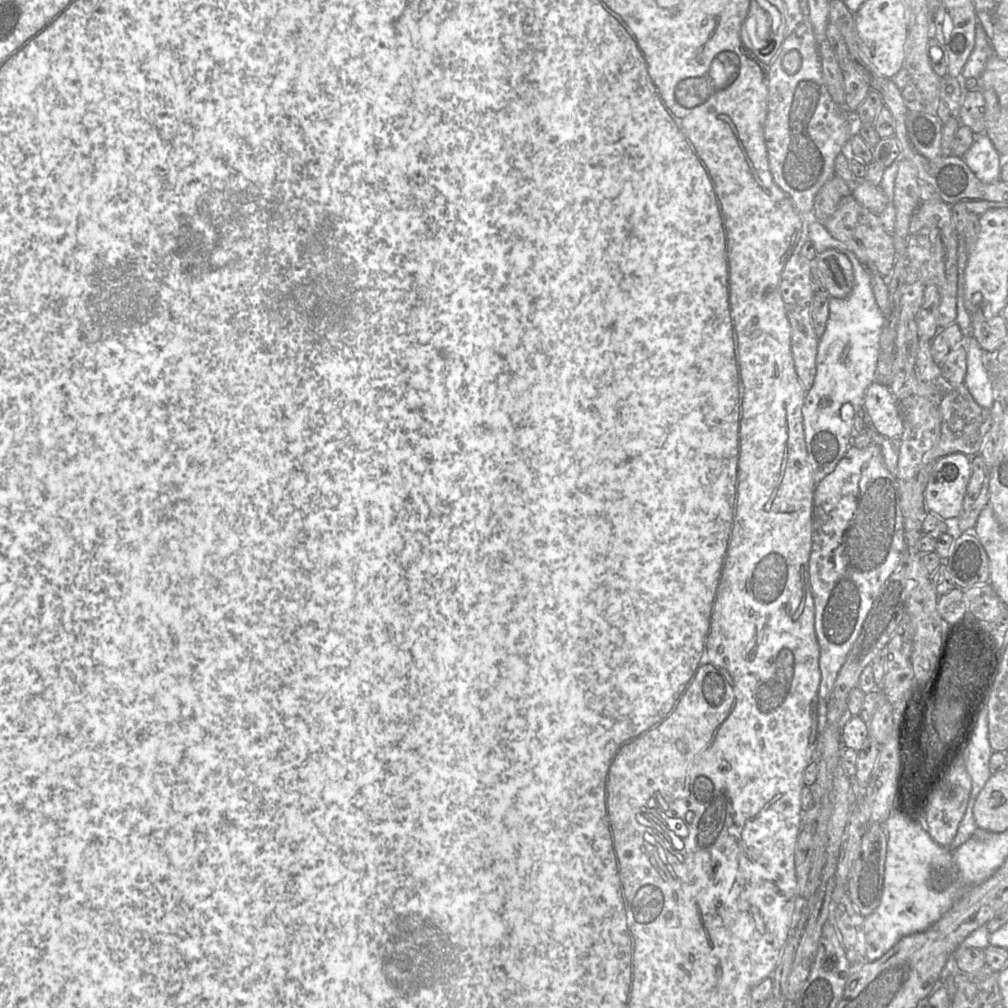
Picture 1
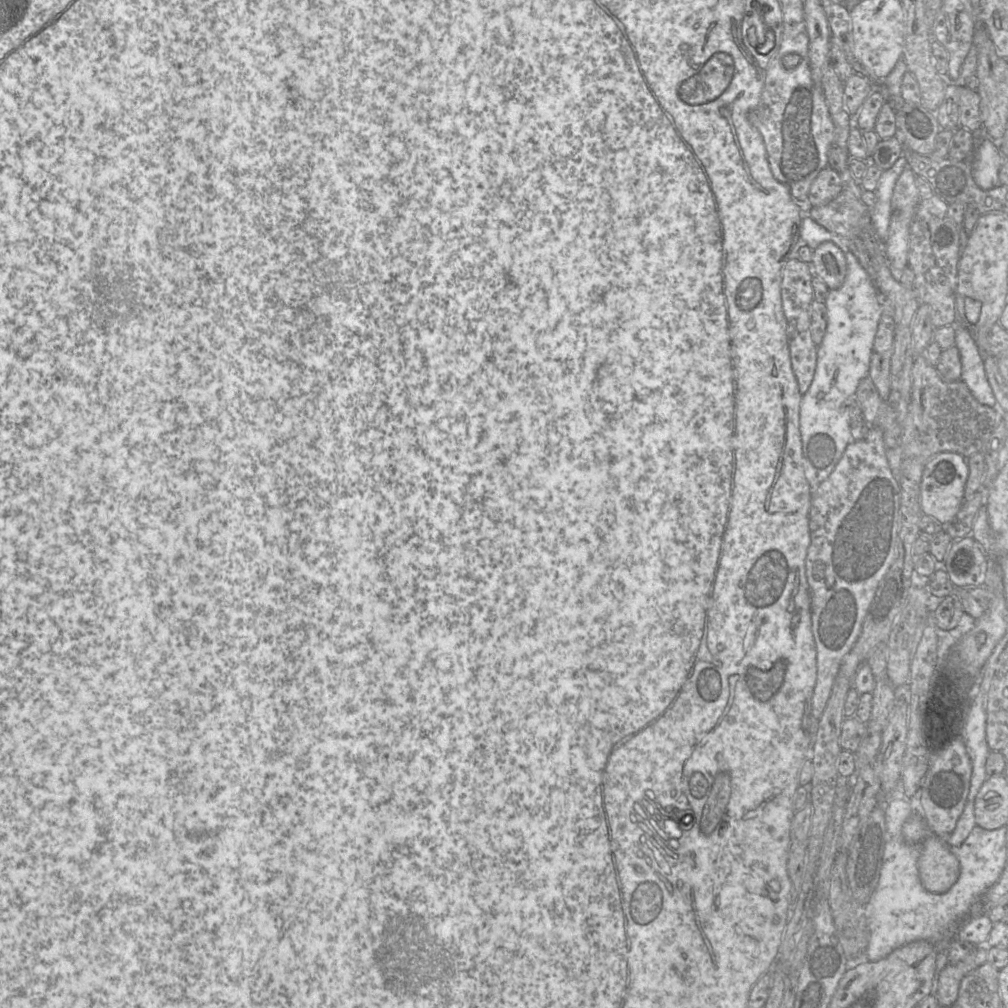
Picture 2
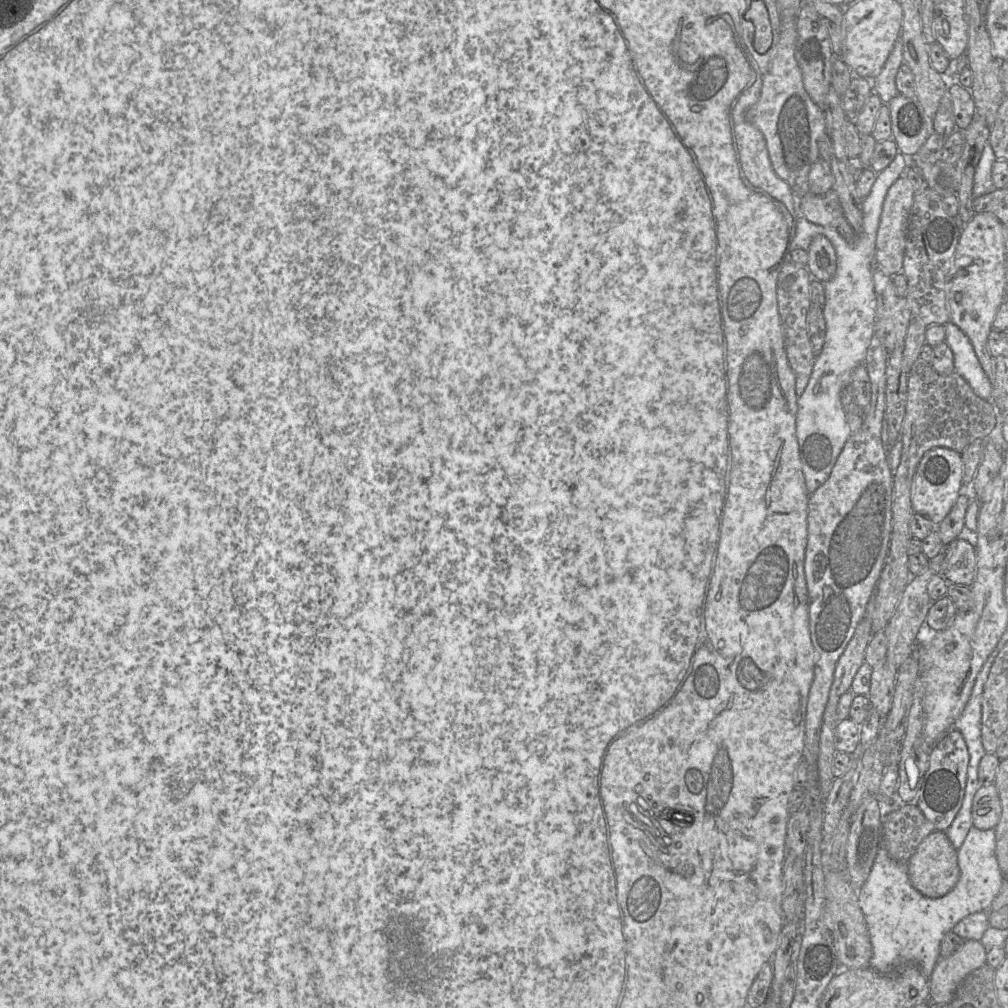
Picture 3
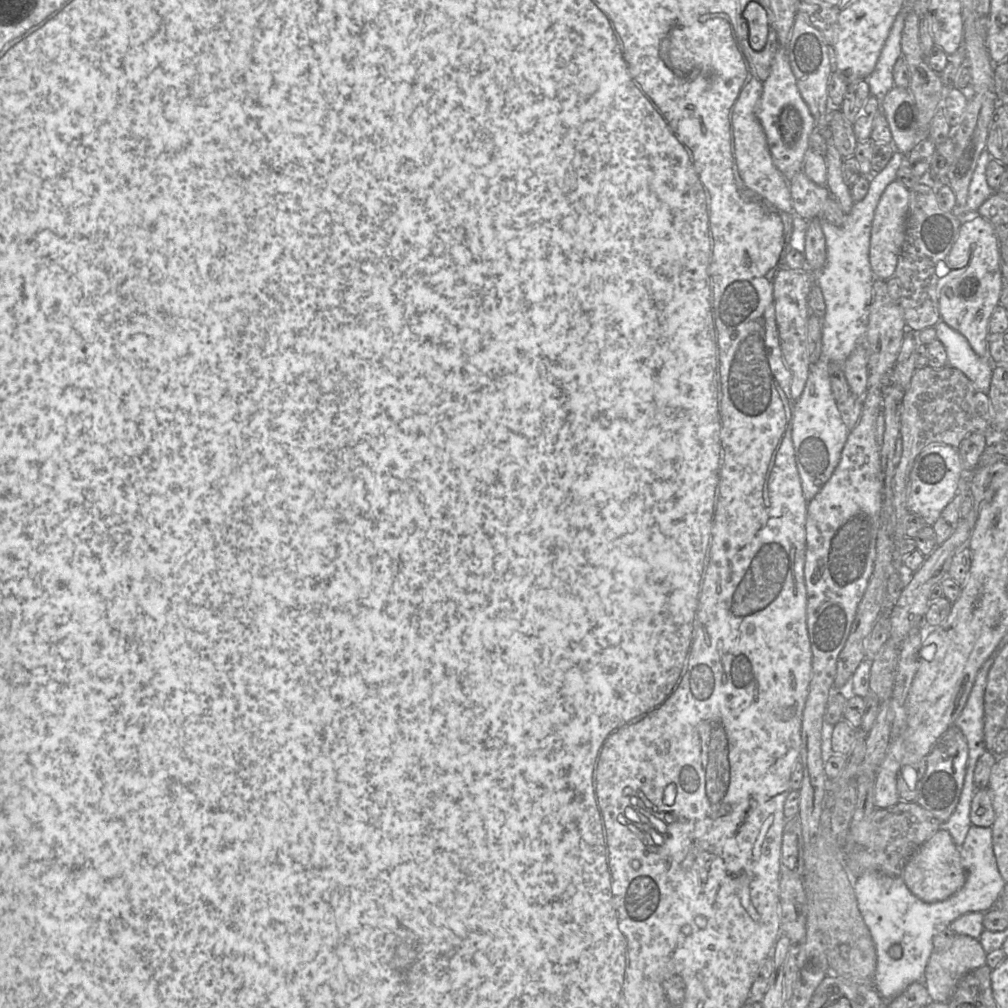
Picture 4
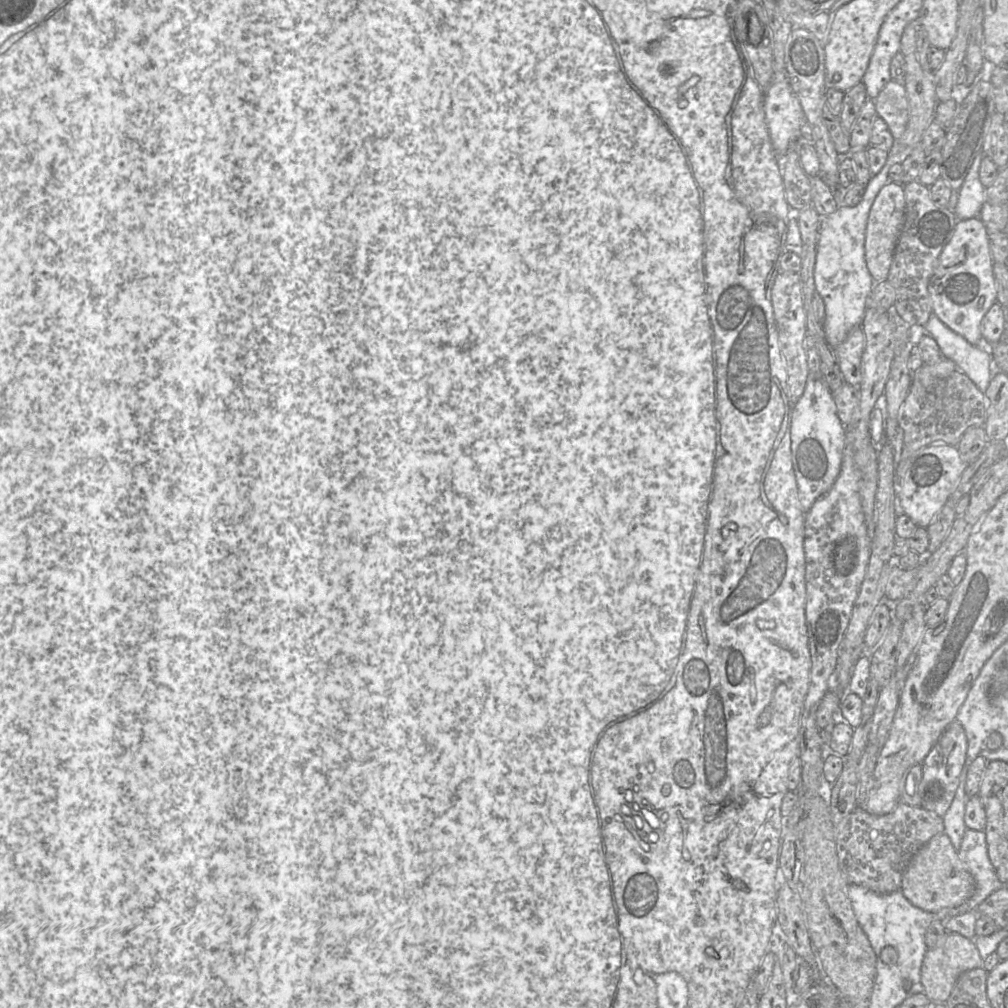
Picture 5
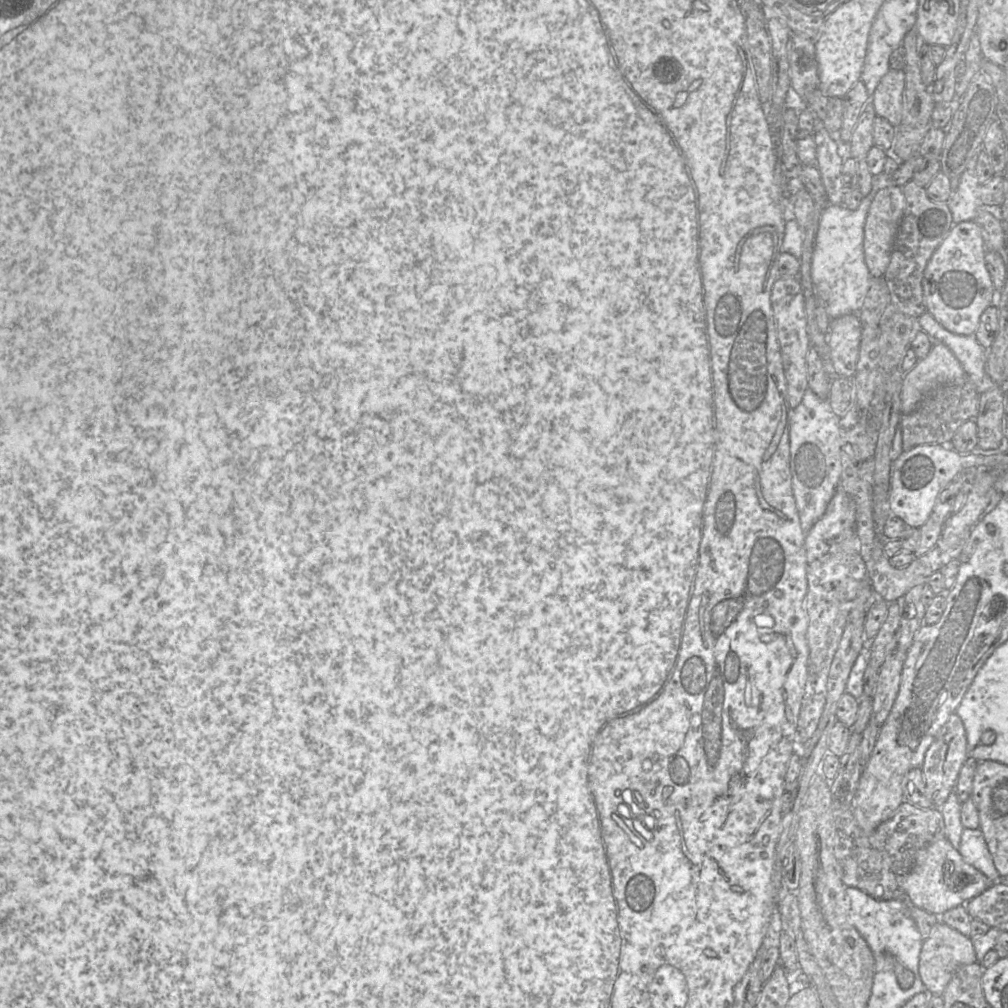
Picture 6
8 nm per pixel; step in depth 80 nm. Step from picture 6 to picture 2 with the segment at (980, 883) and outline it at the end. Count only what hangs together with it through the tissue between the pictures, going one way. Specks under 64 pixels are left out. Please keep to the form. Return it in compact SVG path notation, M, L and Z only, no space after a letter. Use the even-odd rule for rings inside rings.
M930 834L920 845L917 862L923 887L930 893L943 894L957 881L959 861L944 839Z

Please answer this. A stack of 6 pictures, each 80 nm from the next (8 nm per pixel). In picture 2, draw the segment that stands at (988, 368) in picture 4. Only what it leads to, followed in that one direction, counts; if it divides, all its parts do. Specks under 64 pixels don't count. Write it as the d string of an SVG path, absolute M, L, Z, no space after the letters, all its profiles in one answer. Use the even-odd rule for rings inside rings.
M957 322L953 326L955 328L955 346L959 350L961 358L961 380L965 382L979 403L997 407L984 369L983 352L965 327Z

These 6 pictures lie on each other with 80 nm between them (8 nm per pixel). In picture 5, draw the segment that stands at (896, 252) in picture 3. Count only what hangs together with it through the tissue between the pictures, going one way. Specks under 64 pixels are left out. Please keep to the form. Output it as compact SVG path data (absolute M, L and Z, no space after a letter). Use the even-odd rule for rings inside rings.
M888 181L876 196L869 213L865 238L865 260L875 282L887 280L893 261L895 247L905 219L904 185Z

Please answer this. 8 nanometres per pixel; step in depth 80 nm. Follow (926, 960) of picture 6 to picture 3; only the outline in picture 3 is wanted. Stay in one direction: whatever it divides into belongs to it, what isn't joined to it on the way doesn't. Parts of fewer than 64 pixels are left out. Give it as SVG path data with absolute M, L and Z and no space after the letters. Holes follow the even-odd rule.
M965 940L962 946L948 957L939 957L929 977L929 1001L949 1004L964 978L986 964L987 950L976 940Z

